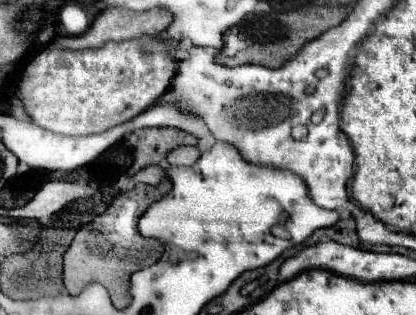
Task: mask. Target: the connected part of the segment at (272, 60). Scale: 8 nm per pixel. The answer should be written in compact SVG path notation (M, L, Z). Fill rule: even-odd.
M310 6L292 12L270 12L270 14L248 14L238 26L224 34L224 48L216 54L216 62L222 66L238 64L262 64L268 68L278 68L288 58L292 58L306 42L318 38L322 32L338 26L346 18L344 8L332 6Z

